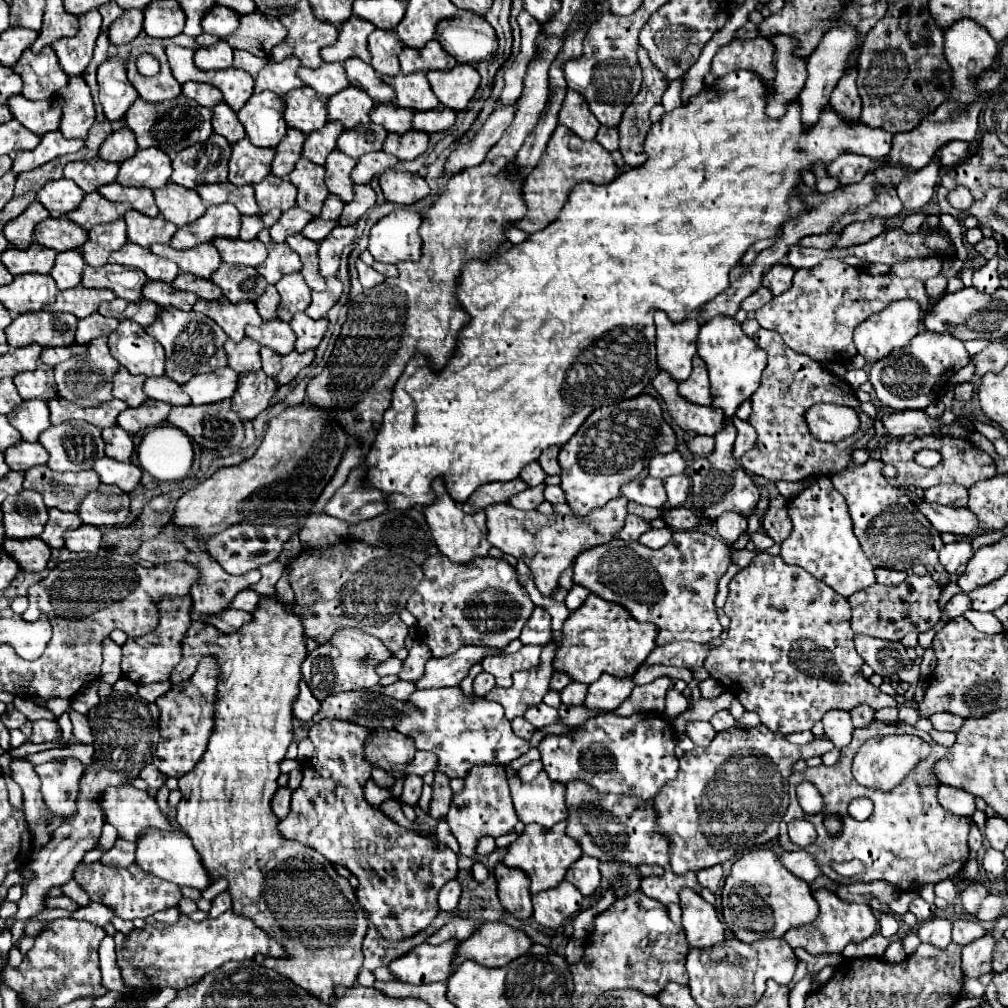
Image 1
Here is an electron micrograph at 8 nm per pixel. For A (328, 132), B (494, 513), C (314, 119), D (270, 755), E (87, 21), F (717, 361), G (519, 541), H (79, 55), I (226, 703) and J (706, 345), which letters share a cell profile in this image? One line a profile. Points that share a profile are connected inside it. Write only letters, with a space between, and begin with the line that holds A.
A
B G
C
D I
E H
F J

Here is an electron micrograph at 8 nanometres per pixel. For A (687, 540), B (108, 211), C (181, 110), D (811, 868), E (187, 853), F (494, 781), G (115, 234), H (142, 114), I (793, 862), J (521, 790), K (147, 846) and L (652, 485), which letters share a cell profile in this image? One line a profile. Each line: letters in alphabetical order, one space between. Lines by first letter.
A
B
C H
D I
E K
F
G
J
L

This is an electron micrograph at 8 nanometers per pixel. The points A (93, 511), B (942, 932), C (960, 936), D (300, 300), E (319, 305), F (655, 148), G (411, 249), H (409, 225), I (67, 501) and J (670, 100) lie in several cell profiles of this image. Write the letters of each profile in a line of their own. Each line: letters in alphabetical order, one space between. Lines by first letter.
A
B
C
D
E
F
G H
I
J

